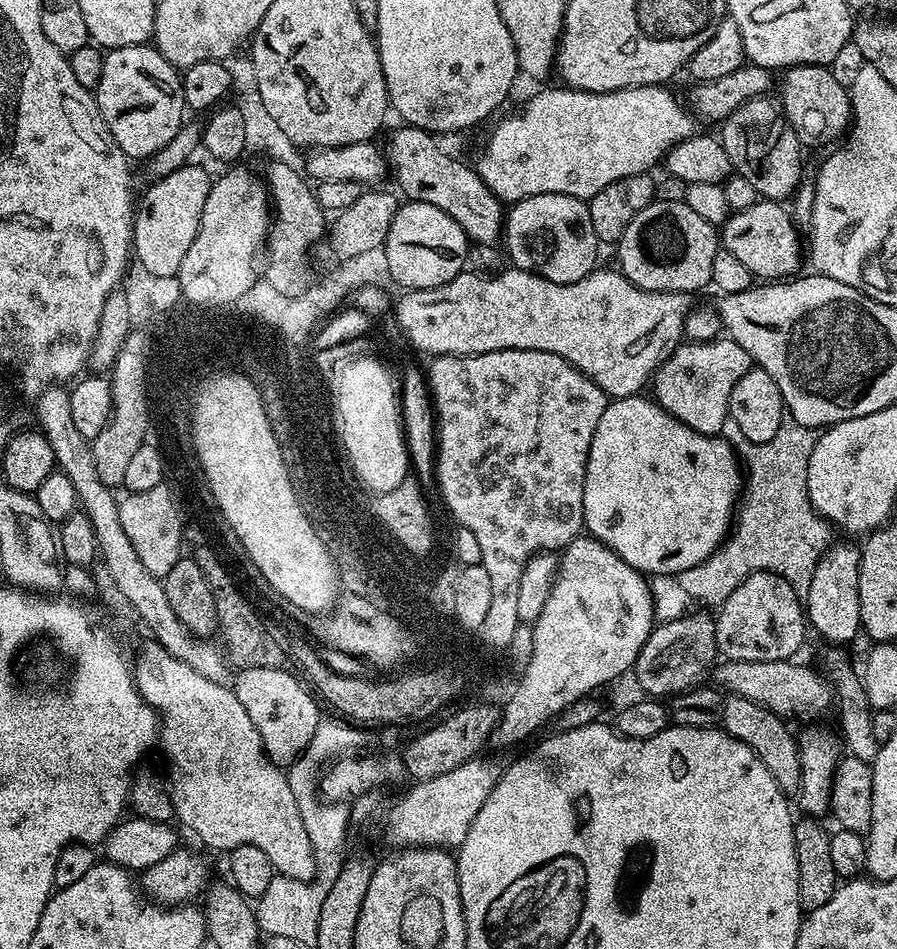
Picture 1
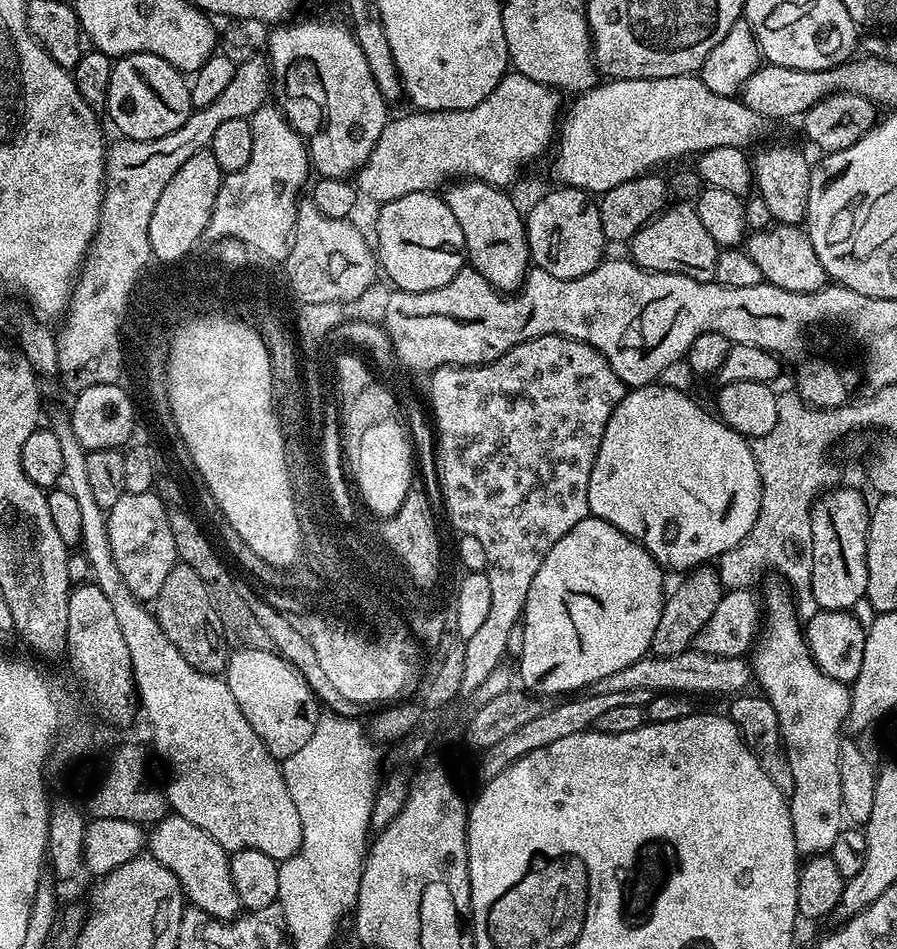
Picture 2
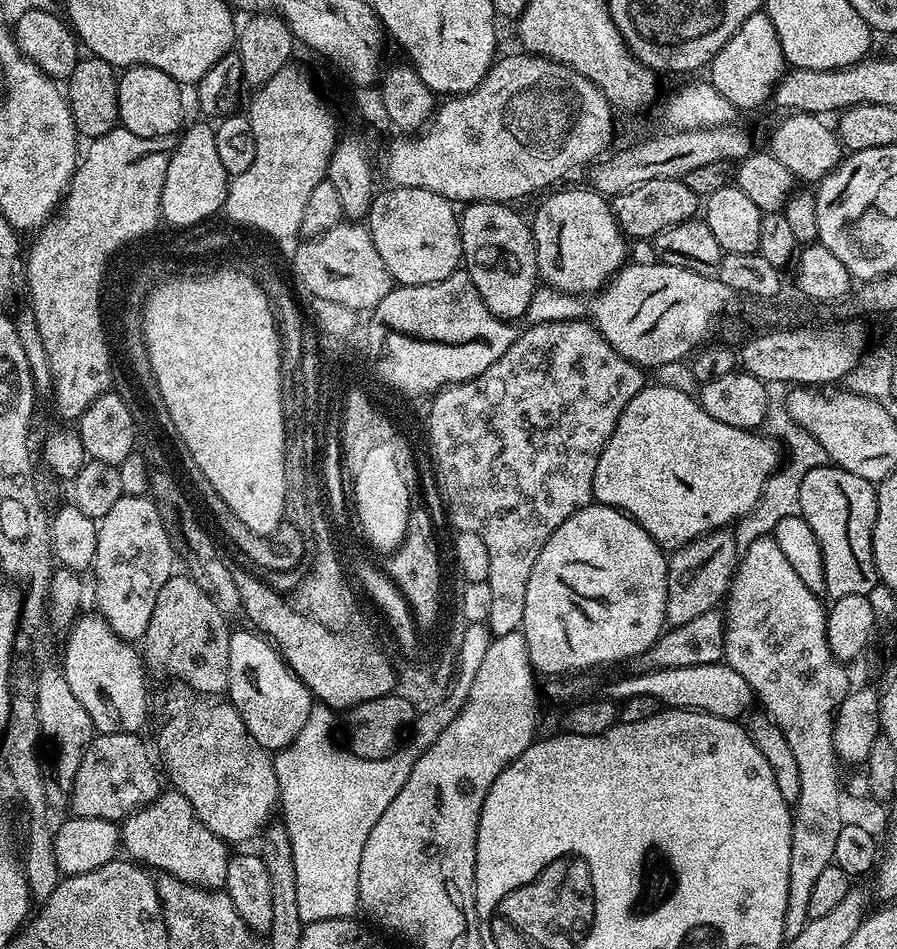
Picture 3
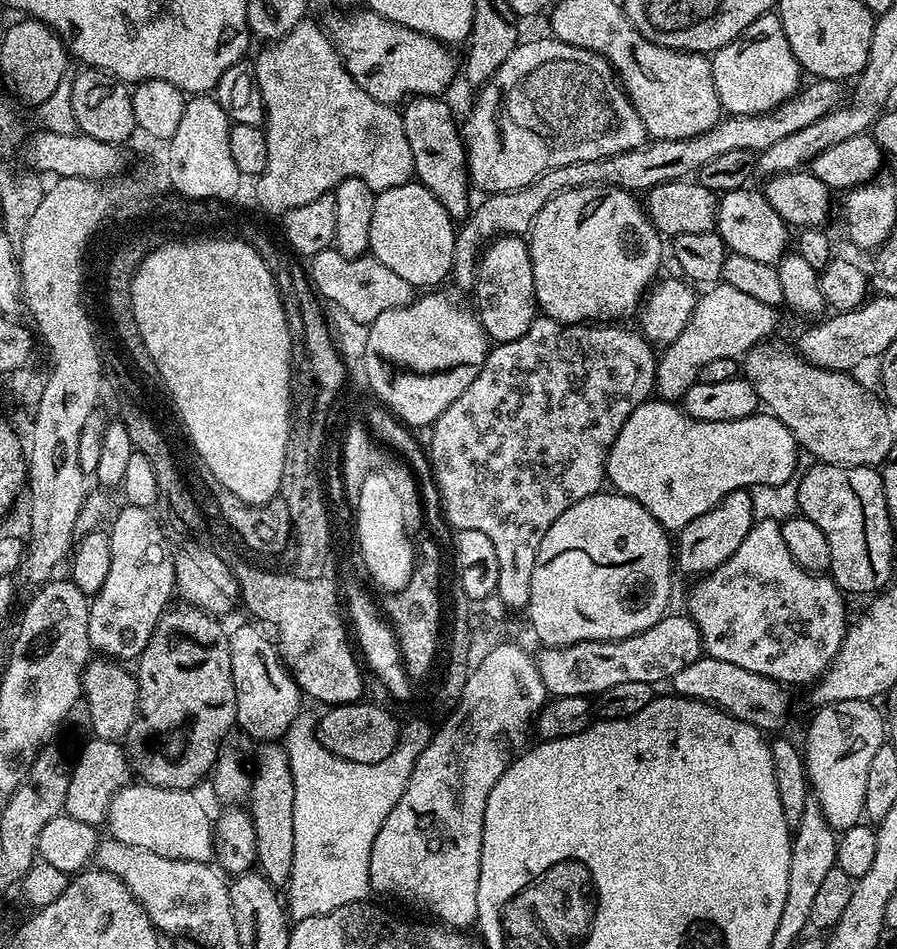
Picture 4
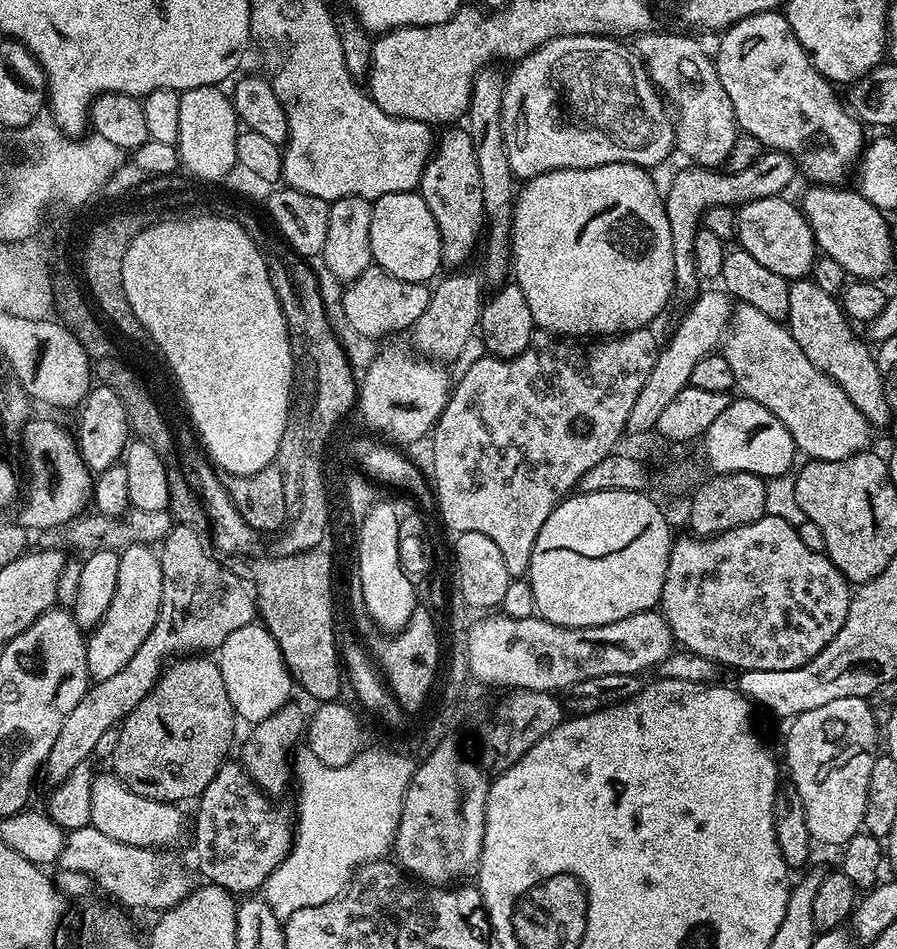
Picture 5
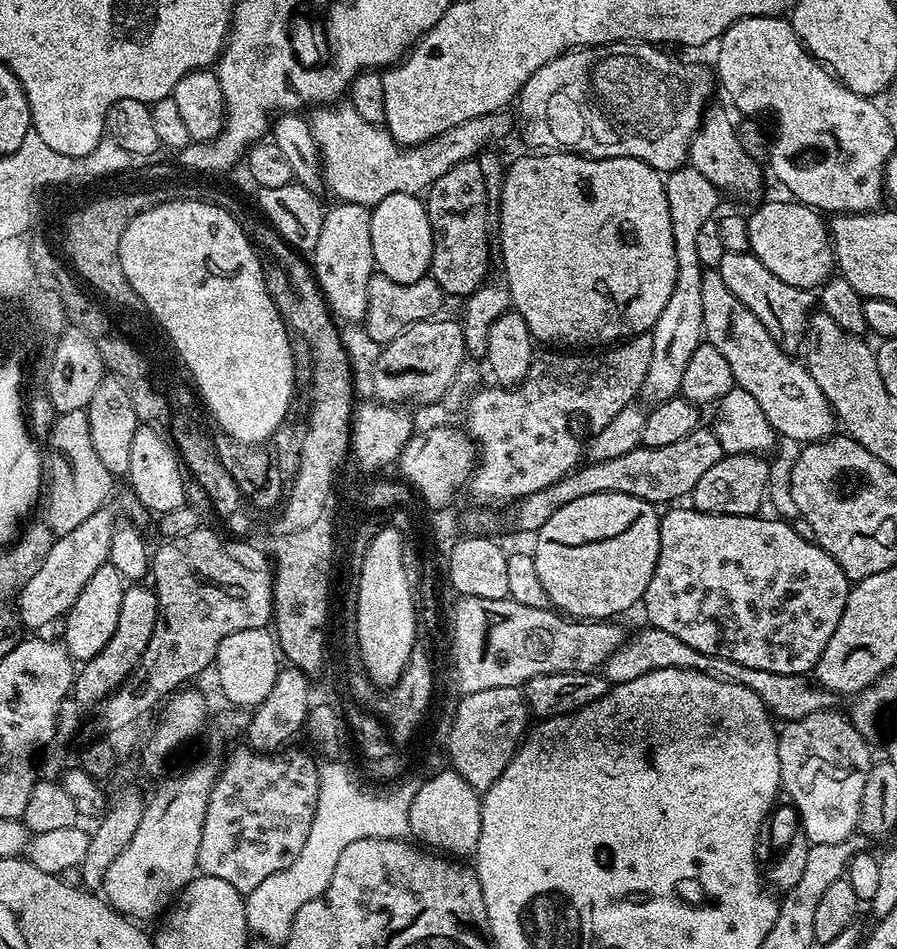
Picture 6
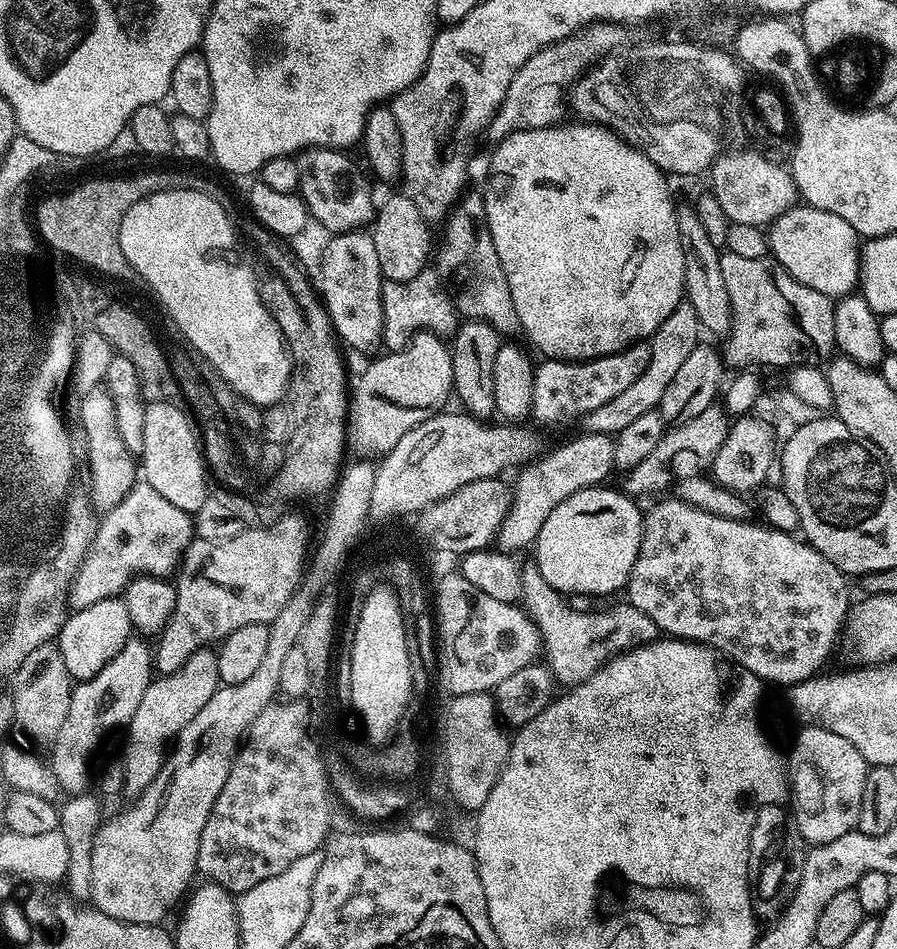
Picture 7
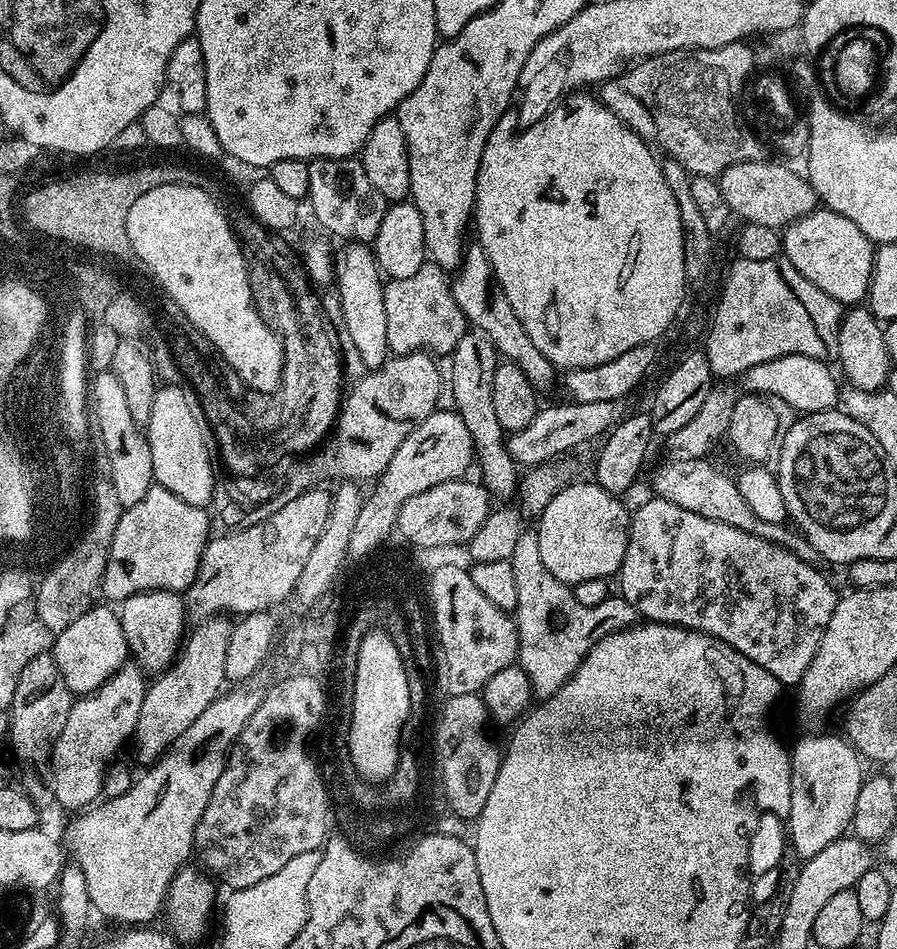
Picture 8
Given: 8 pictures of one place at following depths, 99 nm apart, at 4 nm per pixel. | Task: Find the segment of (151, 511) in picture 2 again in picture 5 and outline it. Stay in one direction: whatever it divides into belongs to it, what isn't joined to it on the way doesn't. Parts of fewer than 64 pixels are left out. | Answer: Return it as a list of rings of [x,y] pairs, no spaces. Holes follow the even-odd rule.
[[[134,544],[120,552],[118,562],[118,586],[114,598],[110,601],[110,610],[91,629],[87,637],[86,666],[93,681],[114,678],[122,666],[138,654],[138,646],[150,638],[154,622],[158,622],[158,610],[162,606],[162,570],[165,565],[156,557],[155,547],[146,544]]]

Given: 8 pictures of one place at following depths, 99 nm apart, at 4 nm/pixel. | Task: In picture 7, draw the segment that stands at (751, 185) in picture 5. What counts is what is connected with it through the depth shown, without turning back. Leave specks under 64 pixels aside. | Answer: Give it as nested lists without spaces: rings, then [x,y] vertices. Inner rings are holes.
[[[686,300],[681,301],[674,313],[662,322],[662,325],[649,339],[648,343],[651,346],[650,365],[646,366],[642,377],[638,378],[637,382],[634,382],[629,389],[622,390],[621,394],[606,402],[604,406],[599,407],[598,410],[592,410],[590,414],[584,416],[582,418],[583,431],[612,436],[626,430],[626,426],[630,426],[630,422],[642,418],[642,414],[655,411],[660,405],[667,386],[670,386],[670,382],[686,362],[687,355],[694,350],[694,346],[699,344],[701,334],[701,325],[694,308]]]

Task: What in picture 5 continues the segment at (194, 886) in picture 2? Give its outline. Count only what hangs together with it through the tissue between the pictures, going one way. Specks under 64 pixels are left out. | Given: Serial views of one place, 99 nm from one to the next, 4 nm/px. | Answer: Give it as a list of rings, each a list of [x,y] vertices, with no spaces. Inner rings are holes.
[[[97,771],[90,786],[90,818],[91,827],[102,830],[102,834],[114,838],[114,842],[122,842],[130,846],[171,849],[171,844],[180,840],[184,832],[183,807],[158,802],[154,798],[142,798],[142,794],[134,794],[111,771]]]

